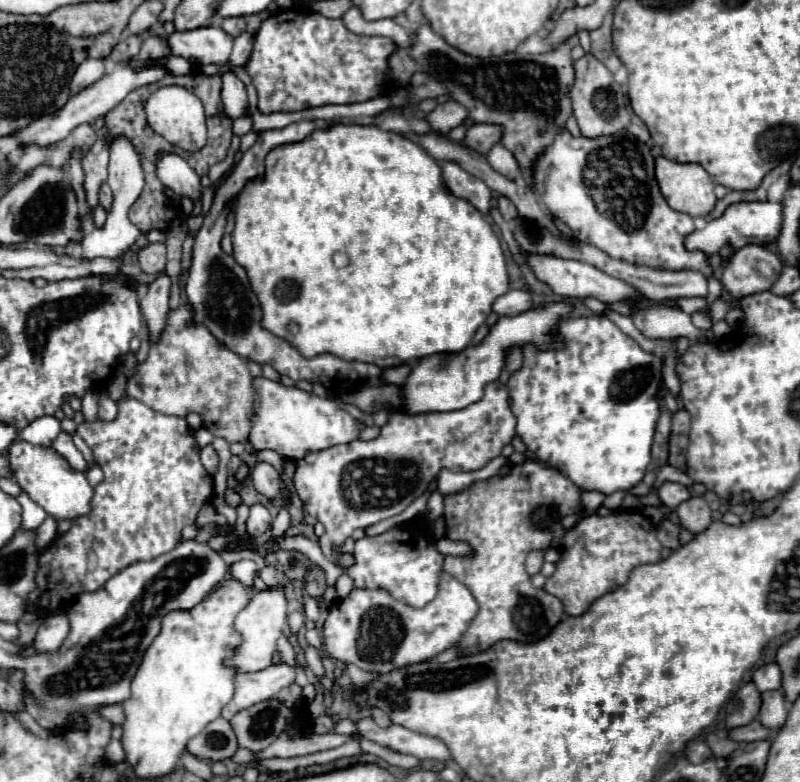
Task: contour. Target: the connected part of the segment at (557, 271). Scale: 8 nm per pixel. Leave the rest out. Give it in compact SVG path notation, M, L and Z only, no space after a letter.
M525 253L525 261L527 265L533 269L535 277L549 285L557 295L563 297L571 297L571 299L583 299L583 297L595 297L603 303L613 303L613 301L623 301L627 297L641 297L641 293L637 289L633 289L631 285L627 285L621 279L615 279L603 271L599 271L597 267L583 263L583 261L575 261L575 259L561 259L561 257L553 257L553 255L539 255L539 253Z

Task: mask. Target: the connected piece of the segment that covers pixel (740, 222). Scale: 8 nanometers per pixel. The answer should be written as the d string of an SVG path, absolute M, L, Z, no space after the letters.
M757 201L757 203L733 203L731 207L725 209L725 213L719 219L709 221L703 229L697 229L685 239L687 249L701 249L703 253L711 255L717 253L725 243L731 247L739 249L749 243L755 245L765 245L777 239L781 229L781 203L771 203L771 201Z

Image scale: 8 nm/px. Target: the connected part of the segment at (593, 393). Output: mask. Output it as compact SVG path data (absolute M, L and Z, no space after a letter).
M591 315L591 317L575 317L575 319L563 319L557 323L553 329L555 335L563 337L563 347L551 347L551 349L539 349L533 343L527 343L523 347L523 365L519 371L515 371L509 377L509 397L511 397L511 411L517 417L517 435L521 441L527 445L527 449L543 463L559 469L563 475L567 475L577 487L585 490L596 490L605 495L615 491L628 491L637 485L651 463L651 445L653 445L653 435L657 429L657 421L661 417L661 385L663 385L663 359L641 351L641 347L629 339L625 333L619 331L615 323L611 323L605 315Z

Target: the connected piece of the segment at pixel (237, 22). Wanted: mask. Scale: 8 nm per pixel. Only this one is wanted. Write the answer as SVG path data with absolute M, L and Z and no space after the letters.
M227 17L227 19L223 19L221 29L227 31L235 39L245 31L245 17Z

